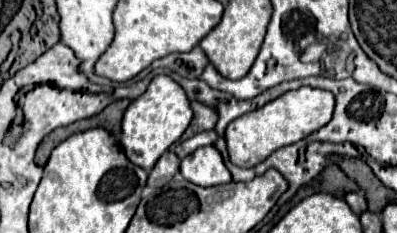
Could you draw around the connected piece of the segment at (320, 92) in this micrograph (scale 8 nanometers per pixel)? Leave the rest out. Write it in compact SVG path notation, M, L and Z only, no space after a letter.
M300 87L296 91L288 91L280 95L278 99L270 101L264 107L258 107L240 119L234 119L226 129L226 143L230 161L238 167L256 167L262 163L262 159L270 157L276 149L292 145L302 141L306 135L312 135L318 131L318 127L324 127L330 123L334 115L334 95L324 89L312 89L312 87Z

